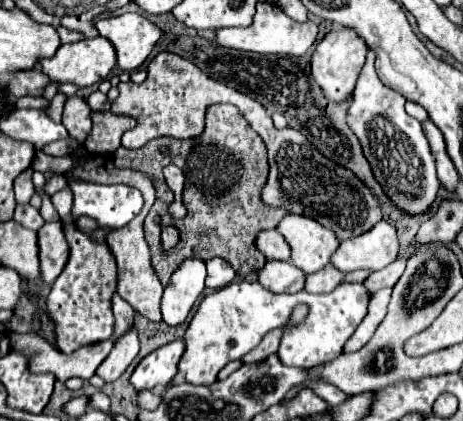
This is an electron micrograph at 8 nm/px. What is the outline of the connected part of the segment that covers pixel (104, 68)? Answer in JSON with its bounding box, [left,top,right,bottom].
[39,37,117,87]

